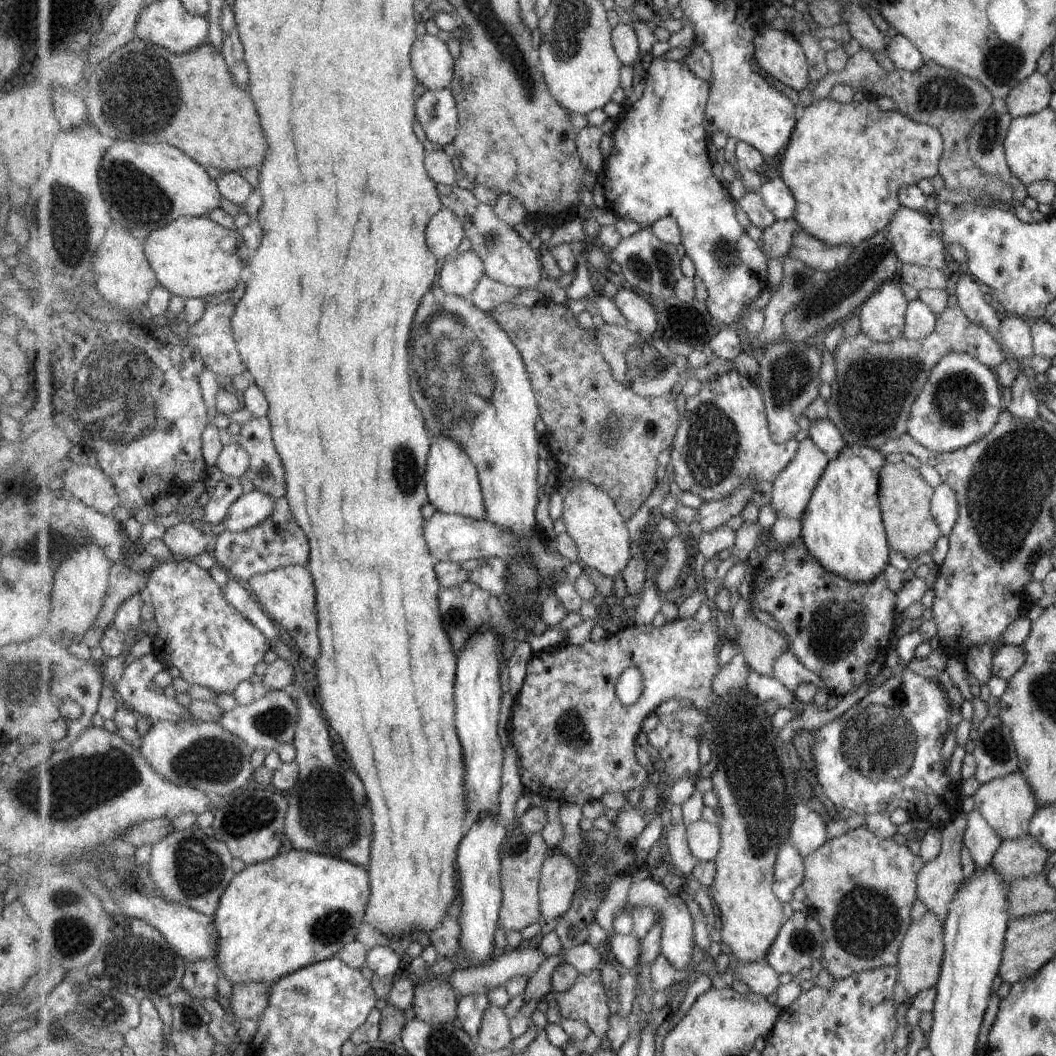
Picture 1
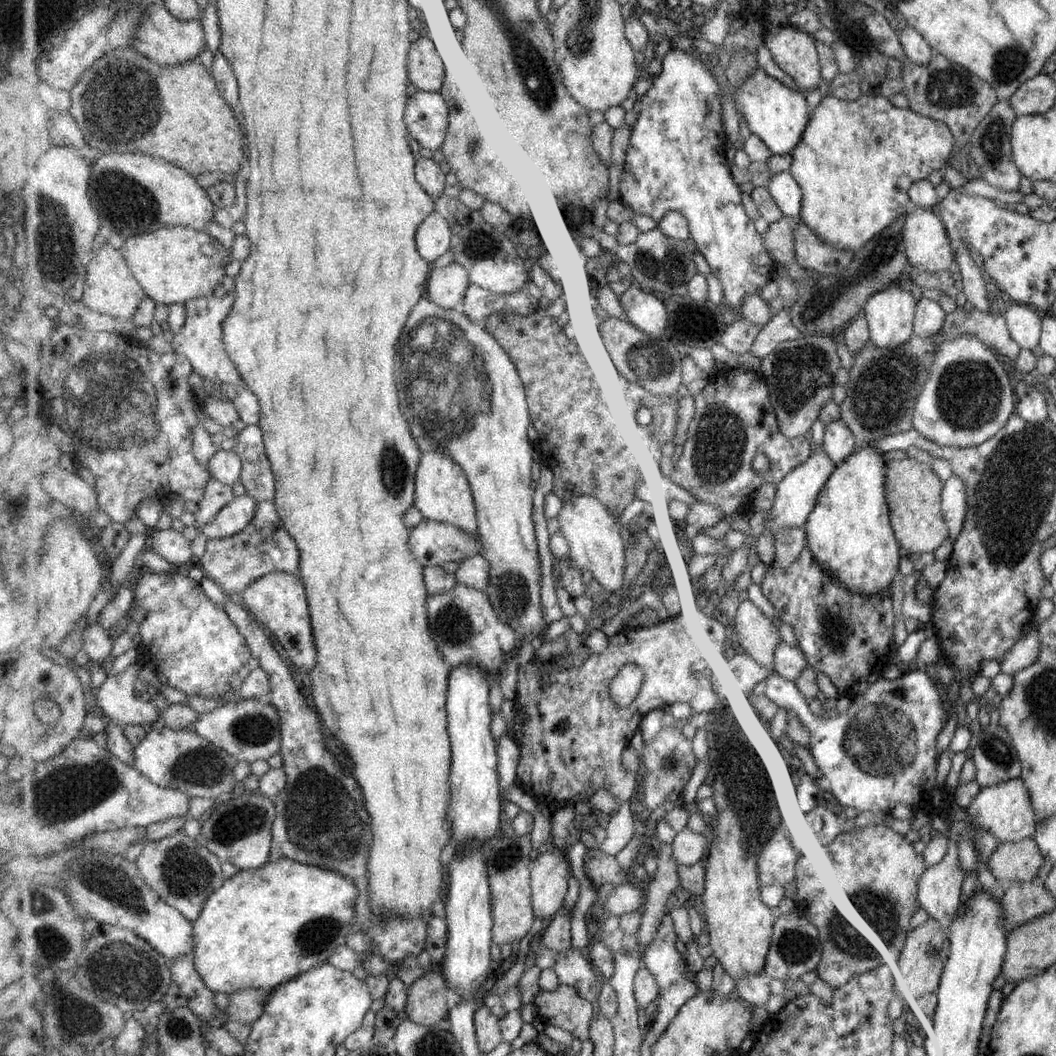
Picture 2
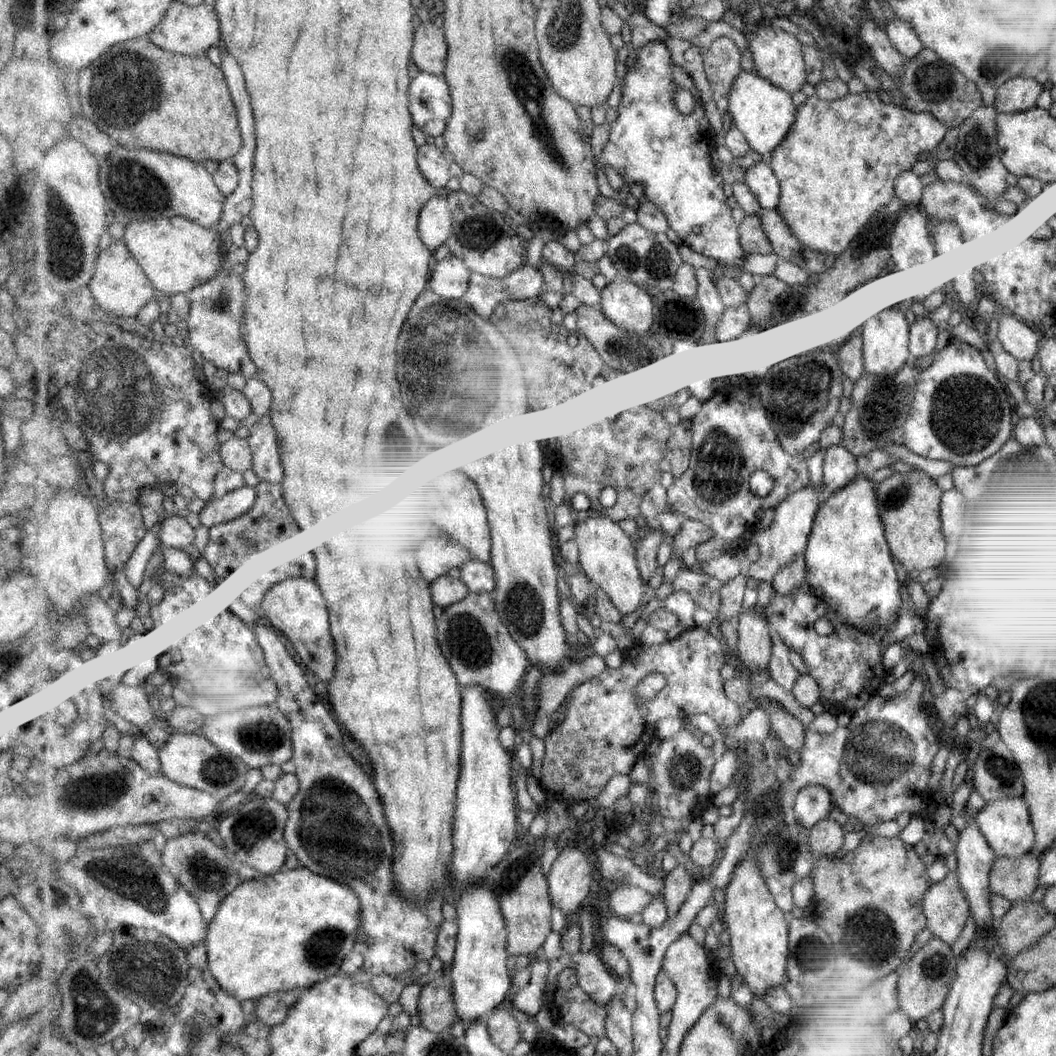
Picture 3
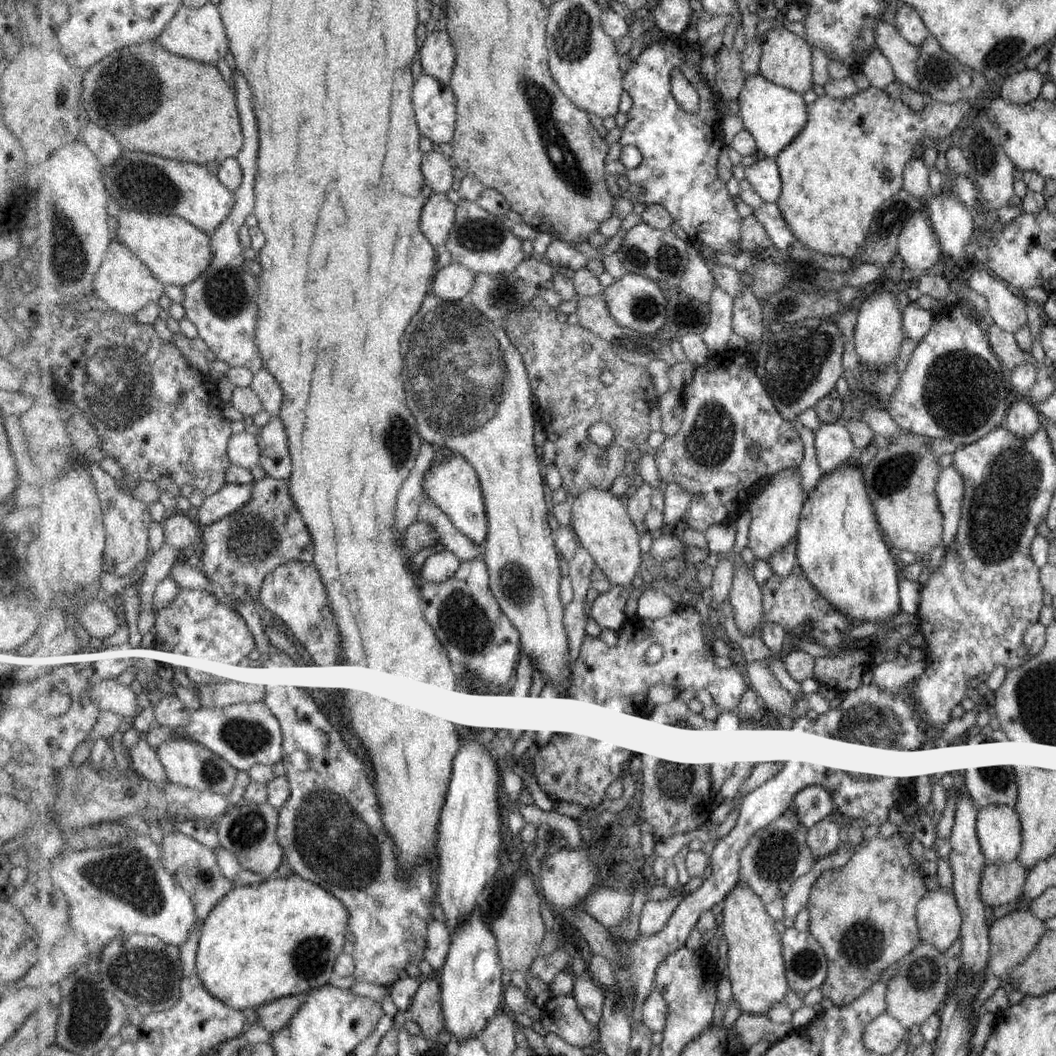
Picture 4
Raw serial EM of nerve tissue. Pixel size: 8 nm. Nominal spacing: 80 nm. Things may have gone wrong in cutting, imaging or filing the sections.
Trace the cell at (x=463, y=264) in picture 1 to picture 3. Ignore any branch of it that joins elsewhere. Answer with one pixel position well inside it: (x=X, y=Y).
(x=451, y=277)

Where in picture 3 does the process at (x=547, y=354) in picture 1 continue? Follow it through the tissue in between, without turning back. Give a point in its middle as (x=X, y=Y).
(x=589, y=450)

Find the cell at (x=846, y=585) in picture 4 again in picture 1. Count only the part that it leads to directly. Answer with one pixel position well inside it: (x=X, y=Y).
(x=842, y=527)

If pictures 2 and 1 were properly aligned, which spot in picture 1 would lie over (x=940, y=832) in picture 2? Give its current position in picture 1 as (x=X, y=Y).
(x=938, y=833)

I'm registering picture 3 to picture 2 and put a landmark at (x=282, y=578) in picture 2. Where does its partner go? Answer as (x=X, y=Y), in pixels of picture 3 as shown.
(x=297, y=582)

